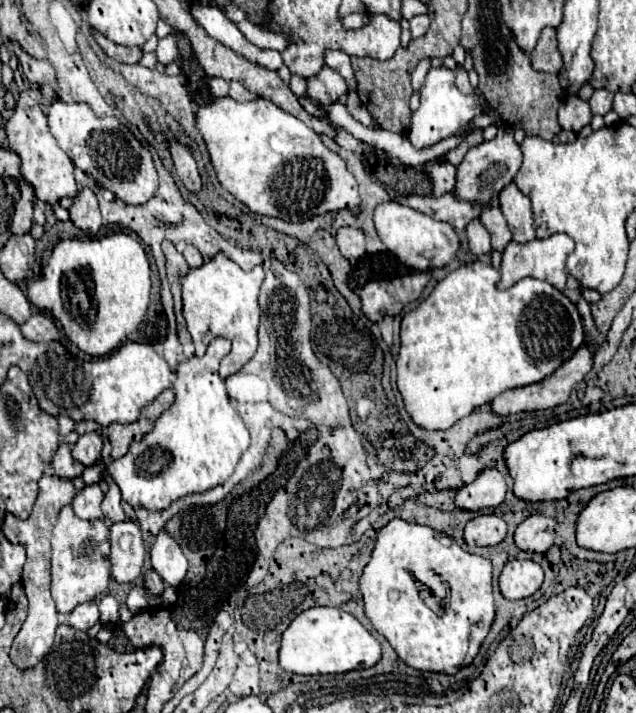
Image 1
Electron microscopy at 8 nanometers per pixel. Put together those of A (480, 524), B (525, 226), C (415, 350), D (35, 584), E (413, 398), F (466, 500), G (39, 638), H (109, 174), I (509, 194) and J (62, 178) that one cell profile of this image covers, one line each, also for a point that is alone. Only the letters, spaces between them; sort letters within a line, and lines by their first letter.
A
B I
C E
D G
F
H
J

